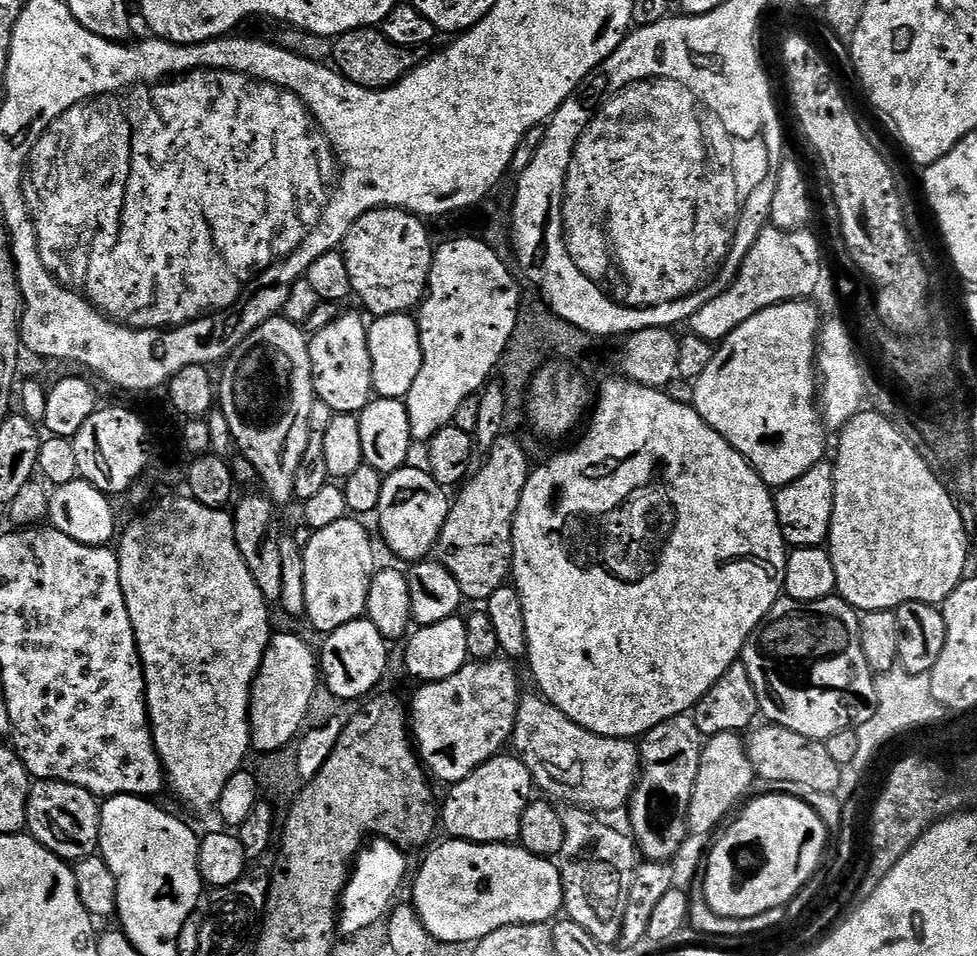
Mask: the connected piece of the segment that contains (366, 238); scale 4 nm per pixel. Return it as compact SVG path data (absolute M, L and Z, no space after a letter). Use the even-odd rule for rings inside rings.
M375 208L369 212L364 212L362 218L358 218L358 222L354 222L354 226L343 233L344 248L342 247L342 255L346 262L346 270L350 274L350 286L352 287L355 299L360 299L372 311L371 315L373 317L393 316L399 312L408 314L413 310L419 309L424 298L424 293L428 290L428 275L430 274L434 251L434 243L432 244L431 238L428 237L428 228L424 224L427 223L421 217L414 216L412 213L404 211L403 208Z

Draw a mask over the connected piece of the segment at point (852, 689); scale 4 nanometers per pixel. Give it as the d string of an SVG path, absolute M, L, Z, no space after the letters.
M833 594L809 604L781 599L768 613L768 619L744 644L742 663L750 674L750 682L754 682L760 716L775 727L802 734L811 740L828 742L839 732L859 729L877 719L880 695L875 689L876 676L866 662L866 654L862 654L860 616L839 595Z

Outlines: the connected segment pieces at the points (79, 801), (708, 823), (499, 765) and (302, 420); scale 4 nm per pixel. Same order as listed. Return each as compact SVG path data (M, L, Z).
M42 780L31 785L27 831L46 850L61 860L79 862L97 855L100 846L100 804L84 788L61 780Z
M727 732L711 737L703 745L698 778L688 811L688 831L693 837L704 836L707 832L714 831L716 827L719 829L721 827L720 819L736 803L739 805L749 795L747 792L752 780L754 781L754 769L745 741L743 744L740 739L741 737L737 733Z
M515 755L492 757L447 791L444 804L442 800L442 828L448 831L451 839L468 840L471 844L511 844L519 841L522 814L534 799L534 781L530 770Z
M276 314L264 323L257 323L227 358L222 368L224 377L218 380L218 405L225 412L235 447L238 452L240 448L241 454L248 459L249 466L260 475L265 488L263 491L276 506L293 503L294 478L307 446L314 389L309 337L304 336L304 332L301 325L290 322L282 314Z

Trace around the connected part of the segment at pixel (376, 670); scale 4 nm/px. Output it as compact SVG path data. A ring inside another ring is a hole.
M367 618L354 622L346 622L346 626L338 626L338 630L327 633L323 637L328 648L319 649L318 668L322 673L322 683L338 698L357 700L368 698L377 691L380 679L388 668L389 641Z

